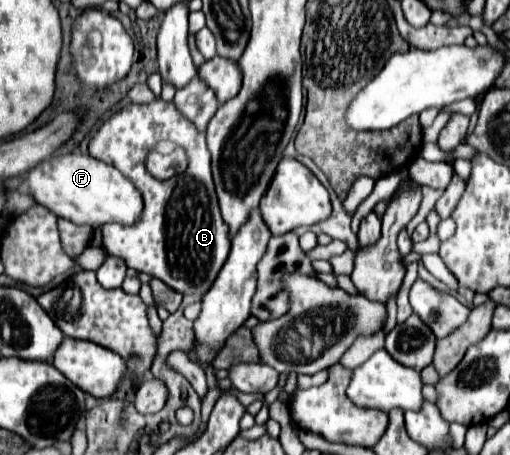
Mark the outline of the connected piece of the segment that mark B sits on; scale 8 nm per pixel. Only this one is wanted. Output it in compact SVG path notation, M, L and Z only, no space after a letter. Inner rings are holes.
M155 98L149 104L127 104L125 108L115 112L111 118L107 118L101 124L101 128L93 134L93 138L89 142L89 154L97 160L113 164L119 172L123 172L135 184L135 188L143 196L143 212L141 212L139 220L135 220L131 226L117 224L117 222L109 222L109 224L101 226L103 248L111 256L125 260L125 264L129 268L151 274L181 294L205 294L211 288L213 280L217 278L221 266L225 264L229 248L231 248L229 226L225 224L225 220L221 216L219 200L215 194L213 178L211 178L211 158L209 158L209 150L207 150L207 142L205 142L205 132L201 132L193 124L189 124L189 120L185 116L181 116L181 112L177 110L177 106L173 102ZM159 140L171 140L173 144L185 148L189 154L189 168L183 174L173 176L165 182L155 180L145 170L145 158L147 158L149 150L155 148L155 144Z

